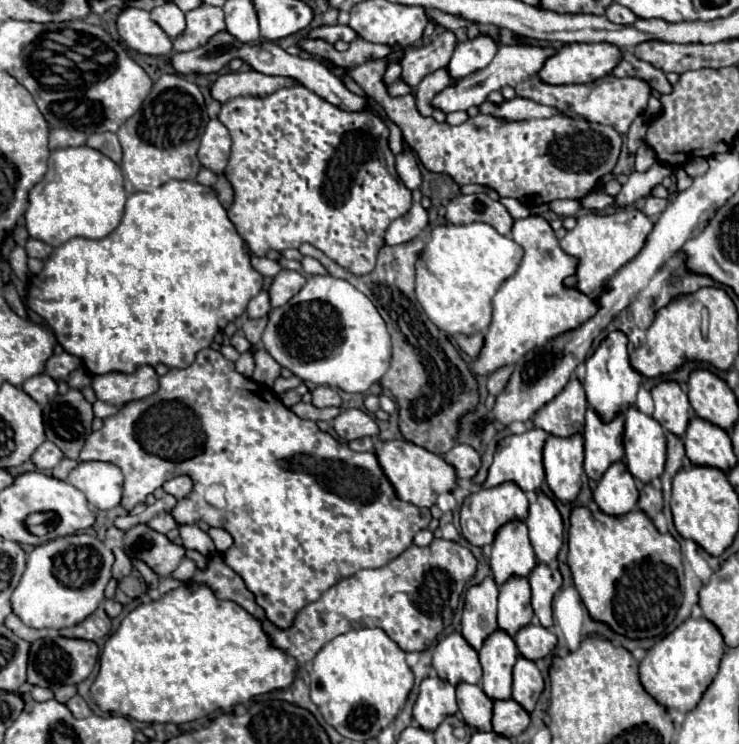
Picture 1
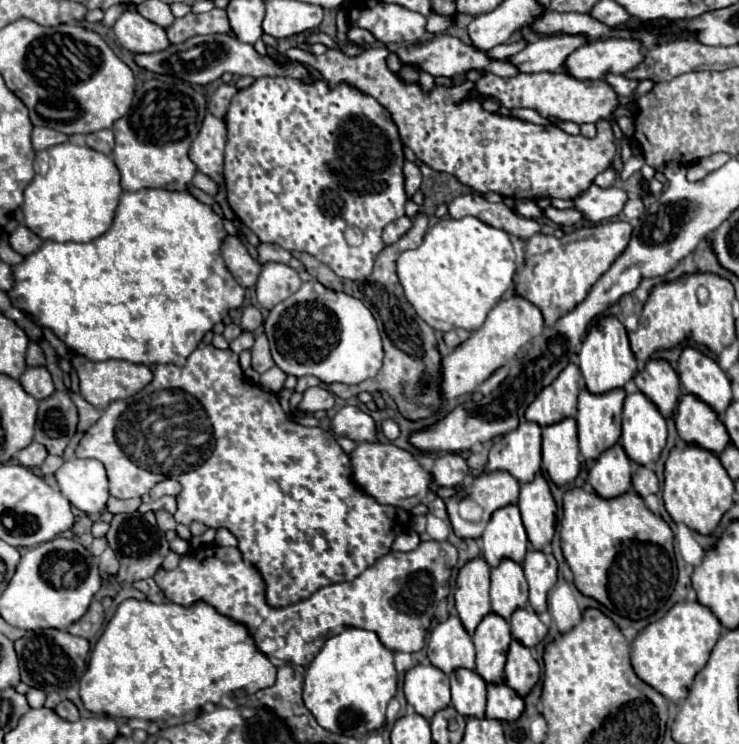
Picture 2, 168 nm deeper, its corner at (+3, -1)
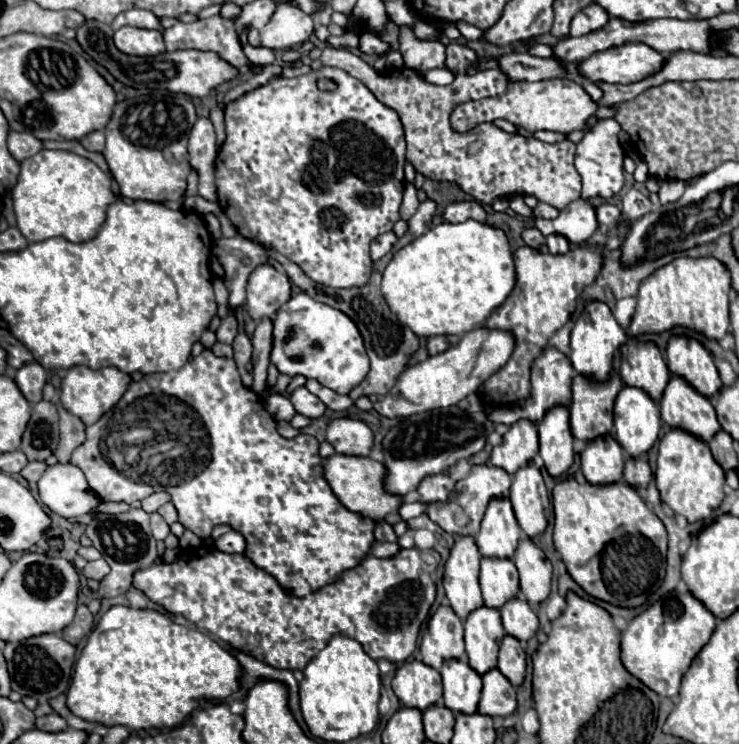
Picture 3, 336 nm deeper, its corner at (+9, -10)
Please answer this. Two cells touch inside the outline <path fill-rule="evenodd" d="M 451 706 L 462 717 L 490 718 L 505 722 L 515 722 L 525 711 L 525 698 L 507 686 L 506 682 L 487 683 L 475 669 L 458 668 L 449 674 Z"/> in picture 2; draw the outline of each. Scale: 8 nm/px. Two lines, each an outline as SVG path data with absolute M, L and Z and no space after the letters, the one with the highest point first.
M458 668L449 674L451 706L462 717L484 718L487 682L475 669Z
M506 682L487 683L485 717L505 722L515 722L525 711L525 698L507 686Z

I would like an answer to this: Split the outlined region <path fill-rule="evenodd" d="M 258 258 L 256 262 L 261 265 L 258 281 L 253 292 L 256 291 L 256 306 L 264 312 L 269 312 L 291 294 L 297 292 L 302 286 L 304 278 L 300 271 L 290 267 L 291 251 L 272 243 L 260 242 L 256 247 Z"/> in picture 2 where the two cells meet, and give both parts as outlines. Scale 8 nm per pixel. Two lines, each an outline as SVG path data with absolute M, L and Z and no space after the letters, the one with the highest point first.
M260 242L258 247L256 247L256 250L258 250L258 258L256 258L256 262L259 265L267 264L267 262L289 264L293 257L291 251L284 250L284 248L272 243Z
M267 262L261 265L258 281L253 292L256 291L256 306L264 312L269 312L291 294L297 292L302 286L304 278L300 271L296 271L289 264L280 262Z

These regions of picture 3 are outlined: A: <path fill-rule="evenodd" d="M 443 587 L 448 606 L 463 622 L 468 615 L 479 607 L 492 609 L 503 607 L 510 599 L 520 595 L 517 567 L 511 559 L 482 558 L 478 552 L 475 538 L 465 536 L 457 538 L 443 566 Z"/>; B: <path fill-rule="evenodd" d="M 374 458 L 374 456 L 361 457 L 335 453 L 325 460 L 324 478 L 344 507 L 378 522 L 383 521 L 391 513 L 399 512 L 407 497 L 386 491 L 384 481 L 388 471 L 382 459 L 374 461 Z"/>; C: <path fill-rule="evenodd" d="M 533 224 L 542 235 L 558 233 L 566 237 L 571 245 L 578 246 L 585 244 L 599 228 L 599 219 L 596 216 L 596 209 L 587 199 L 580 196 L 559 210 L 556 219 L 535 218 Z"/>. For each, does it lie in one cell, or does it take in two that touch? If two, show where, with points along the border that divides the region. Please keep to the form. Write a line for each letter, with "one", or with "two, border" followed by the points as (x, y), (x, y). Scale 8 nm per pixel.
A: two, border (483, 558), (479, 563), (478, 584), (484, 605)
B: one
C: one

